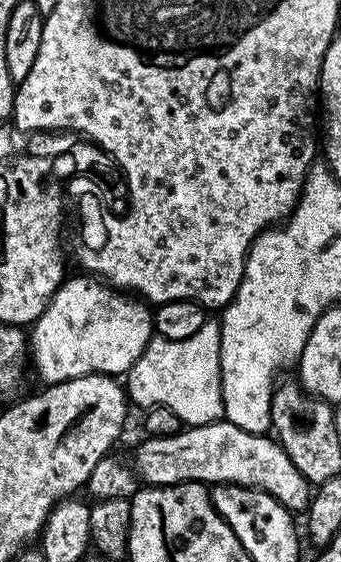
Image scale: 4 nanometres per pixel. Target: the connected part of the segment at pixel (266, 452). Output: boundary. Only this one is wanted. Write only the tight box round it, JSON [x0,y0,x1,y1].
[134,421,314,513]

